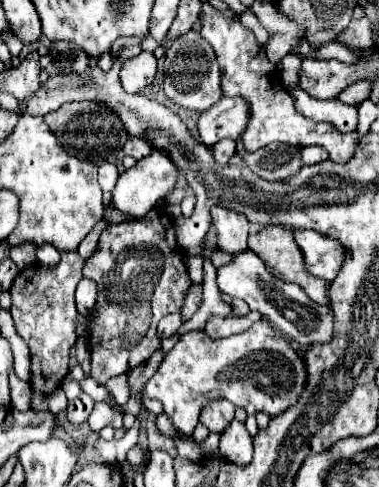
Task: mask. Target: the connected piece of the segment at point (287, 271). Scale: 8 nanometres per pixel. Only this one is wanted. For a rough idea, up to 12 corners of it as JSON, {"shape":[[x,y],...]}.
{"shape":[[268,225],[248,247],[282,281],[326,305],[328,283],[306,273],[290,225]]}

